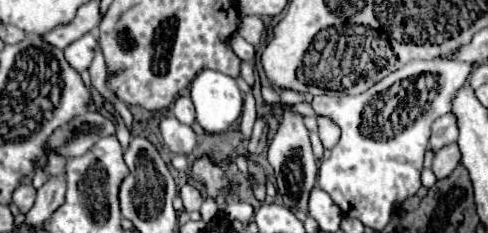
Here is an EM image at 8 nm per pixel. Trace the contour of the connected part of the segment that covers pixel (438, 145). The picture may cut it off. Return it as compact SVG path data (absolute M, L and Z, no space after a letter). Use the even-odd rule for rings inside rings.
M444 115L438 121L434 121L432 125L432 137L430 137L430 151L438 153L438 149L442 149L448 143L454 143L458 139L458 127L456 127L456 119L454 115Z

